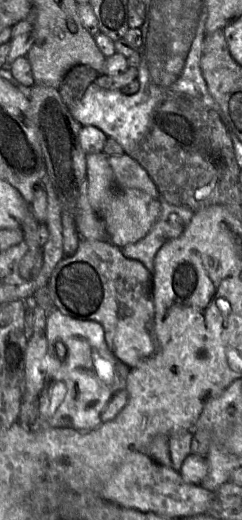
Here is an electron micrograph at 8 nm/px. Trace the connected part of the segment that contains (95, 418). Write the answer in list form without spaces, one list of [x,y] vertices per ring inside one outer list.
[[[55,310],[48,315],[46,379],[39,395],[38,419],[34,427],[93,430],[113,420],[128,402],[127,377],[130,367],[109,349],[103,326]]]

